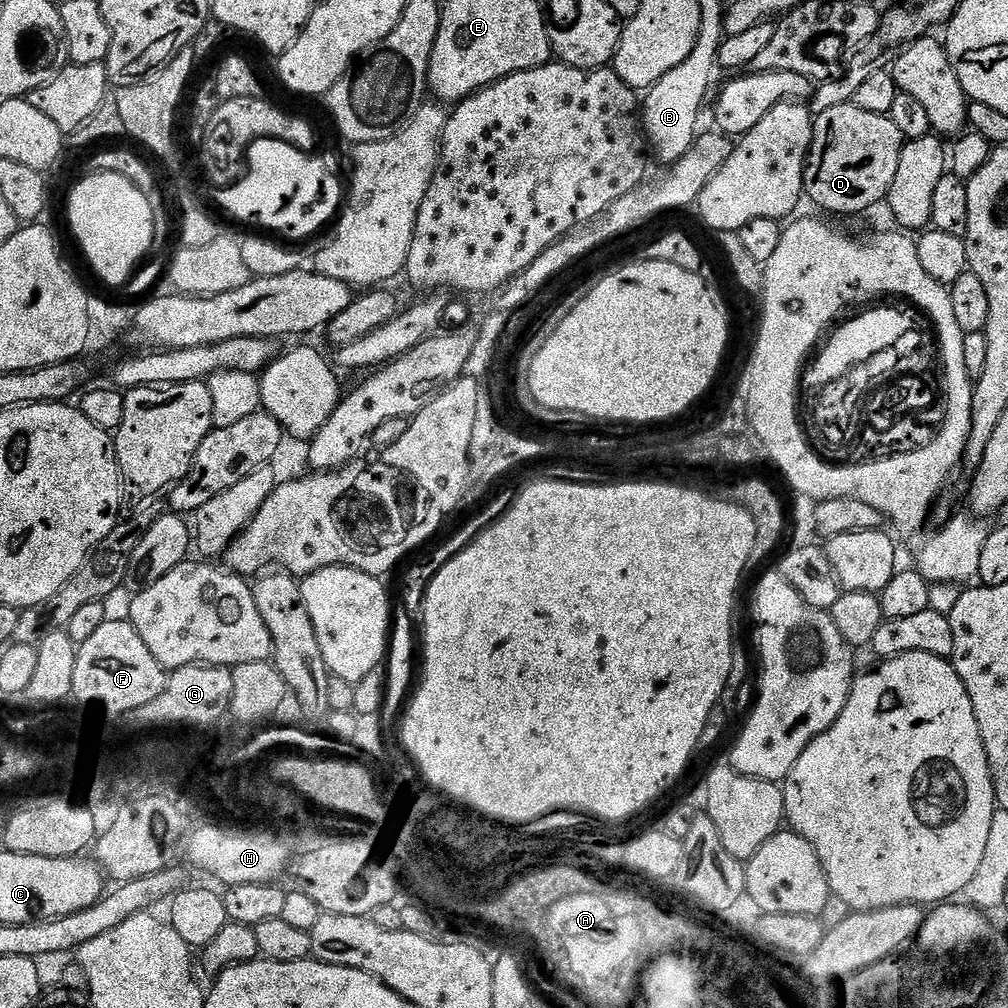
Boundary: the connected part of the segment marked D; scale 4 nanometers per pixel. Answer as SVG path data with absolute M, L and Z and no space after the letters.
M854 103L834 106L834 110L826 110L826 114L815 117L812 122L812 145L808 151L808 165L804 168L804 196L812 199L820 208L825 208L828 212L837 212L840 216L852 216L855 212L864 212L867 208L872 208L876 203L883 201L888 195L890 186L894 182L894 174L898 174L898 158L902 154L906 141L904 135L894 126L891 118L882 114L870 114L870 110L858 110Z

